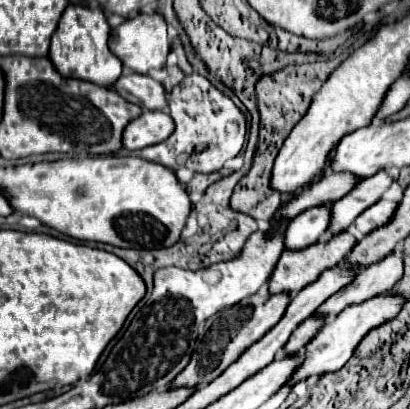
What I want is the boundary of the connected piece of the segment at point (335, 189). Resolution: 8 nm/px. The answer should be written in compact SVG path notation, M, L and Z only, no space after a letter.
M331 172L323 180L315 182L311 190L305 190L303 194L299 194L299 198L295 198L295 202L291 202L287 210L283 210L283 218L291 220L293 214L299 214L301 210L307 210L315 204L337 202L339 198L349 194L361 180L363 180L361 176L355 176L349 172Z

